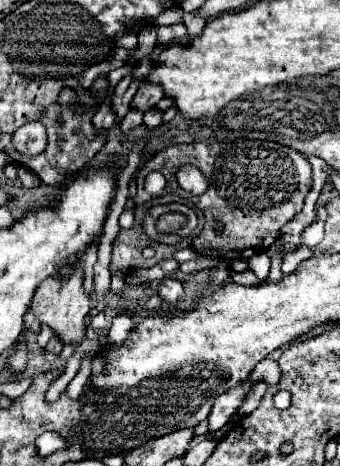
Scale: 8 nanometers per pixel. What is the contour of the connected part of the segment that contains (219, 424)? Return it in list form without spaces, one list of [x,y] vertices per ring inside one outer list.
[[[253,382],[229,388],[225,394],[221,394],[215,400],[215,406],[213,406],[211,414],[209,414],[209,430],[211,432],[223,428],[229,422],[229,418],[243,406],[243,402],[245,402],[251,386],[253,386]]]

